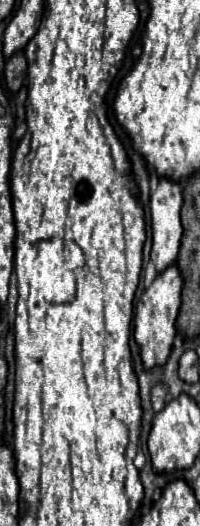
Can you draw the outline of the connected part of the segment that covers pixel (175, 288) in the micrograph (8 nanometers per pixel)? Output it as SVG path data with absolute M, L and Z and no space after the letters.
M174 267L170 271L162 271L154 279L154 283L144 291L136 305L136 315L134 315L134 339L140 347L140 357L144 369L152 369L156 365L164 365L170 355L170 347L176 335L176 315L180 309L180 289L182 289L182 277Z

